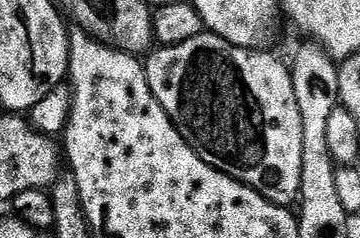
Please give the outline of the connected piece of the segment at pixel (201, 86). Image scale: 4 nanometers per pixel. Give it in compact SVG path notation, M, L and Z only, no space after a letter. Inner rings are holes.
M204 32L185 40L185 44L156 49L146 59L145 69L155 99L198 158L214 170L236 178L274 206L296 205L303 171L303 121L286 61L278 62L271 52L246 50Z

